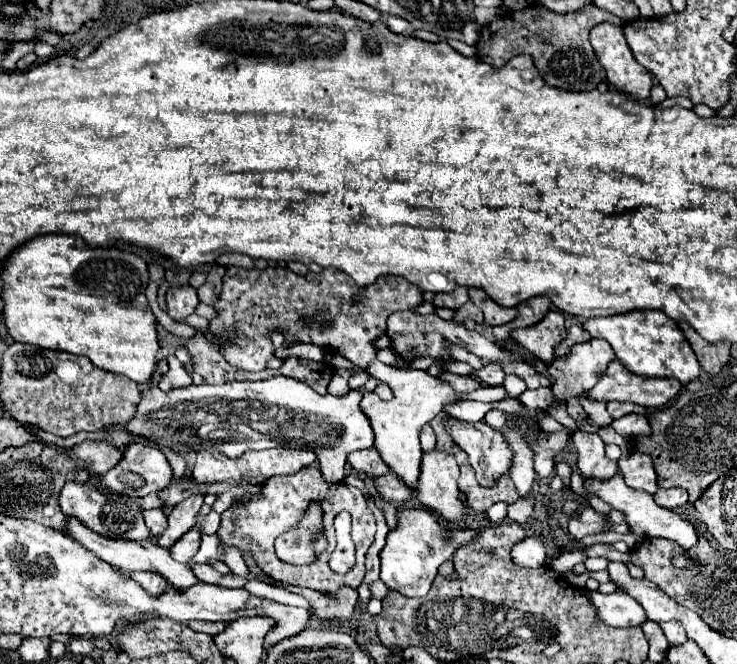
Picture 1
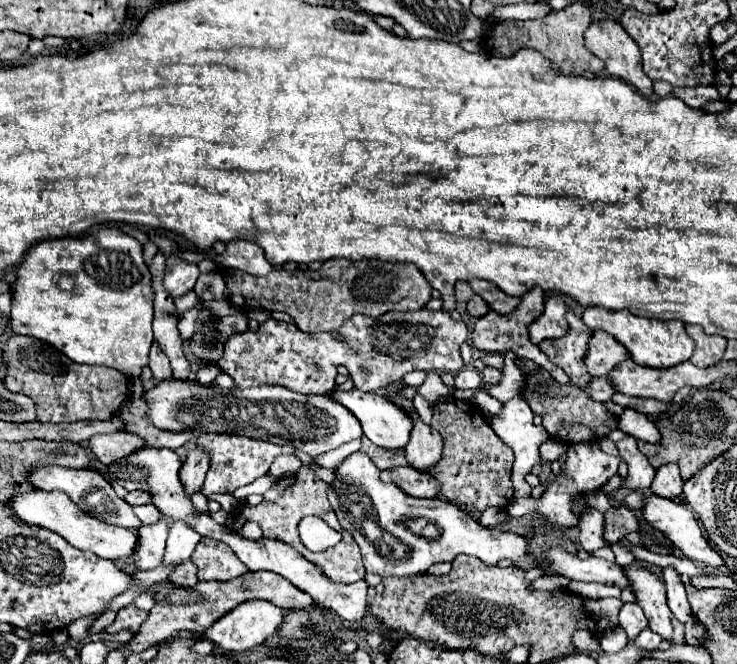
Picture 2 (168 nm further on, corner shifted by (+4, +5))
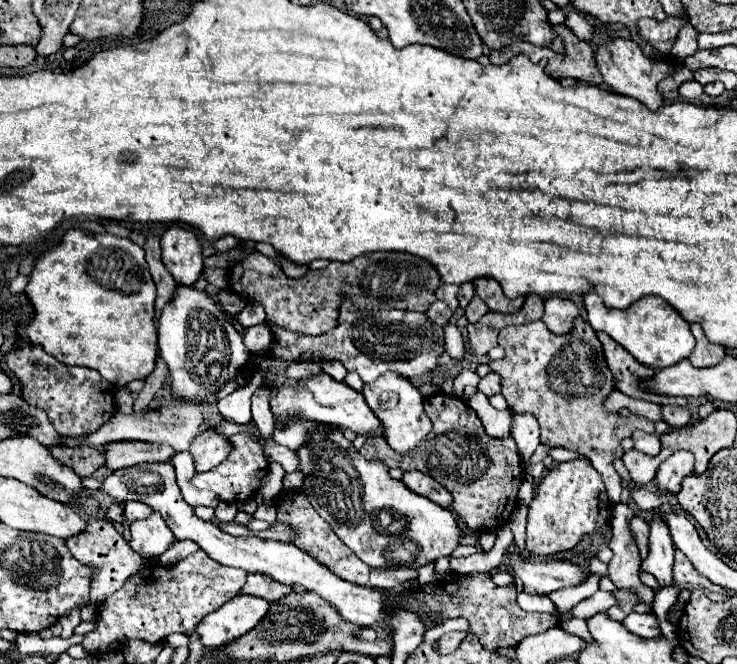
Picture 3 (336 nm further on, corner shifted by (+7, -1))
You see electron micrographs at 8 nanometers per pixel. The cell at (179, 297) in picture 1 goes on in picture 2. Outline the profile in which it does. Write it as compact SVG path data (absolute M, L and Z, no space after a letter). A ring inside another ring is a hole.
M169 254L167 256L167 270L165 270L165 288L167 292L177 298L187 294L189 290L193 290L195 282L199 276L199 268L197 264L189 264L185 260L181 260L177 254Z

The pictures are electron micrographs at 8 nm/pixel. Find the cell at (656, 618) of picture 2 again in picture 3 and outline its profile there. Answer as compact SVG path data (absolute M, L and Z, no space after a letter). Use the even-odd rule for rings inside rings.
M618 504L612 510L610 522L614 528L614 536L612 536L610 548L614 552L614 558L608 564L608 578L616 584L616 588L634 590L638 602L652 606L656 590L642 584L642 580L640 580L642 558L630 536L630 530L628 530L628 520L632 516L634 516L634 510L626 504Z

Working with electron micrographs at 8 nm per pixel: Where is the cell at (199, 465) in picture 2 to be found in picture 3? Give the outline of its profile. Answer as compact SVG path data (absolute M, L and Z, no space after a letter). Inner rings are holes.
M212 430L198 434L196 440L192 440L190 444L190 454L194 458L196 472L206 472L214 468L228 456L228 452L230 452L230 444L226 436L220 436Z

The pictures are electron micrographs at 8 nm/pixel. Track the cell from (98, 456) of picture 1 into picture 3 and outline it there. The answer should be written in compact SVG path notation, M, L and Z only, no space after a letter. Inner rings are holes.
M112 442L104 444L106 468L120 470L126 466L136 466L144 462L166 462L172 458L174 450L166 444L148 444L148 442Z

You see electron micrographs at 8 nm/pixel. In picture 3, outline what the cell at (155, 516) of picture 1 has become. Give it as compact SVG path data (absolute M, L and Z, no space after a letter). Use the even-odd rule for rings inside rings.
M126 502L124 504L124 516L128 522L134 522L134 520L146 520L148 516L152 514L152 508L142 504L142 502Z

